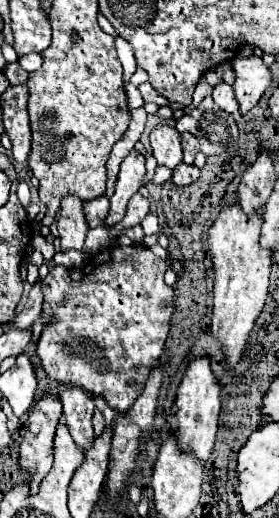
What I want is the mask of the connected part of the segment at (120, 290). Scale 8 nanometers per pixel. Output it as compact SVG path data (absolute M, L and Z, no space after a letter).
M131 244L131 246L113 246L113 248L107 248L107 250L101 250L99 254L91 254L87 258L87 262L81 266L81 268L65 268L65 266L55 266L49 276L41 282L43 286L43 296L45 296L45 302L43 302L43 312L41 312L41 318L47 320L45 326L43 326L43 332L39 336L39 342L37 342L37 356L41 360L41 366L45 370L45 374L55 380L55 382L61 382L61 384L69 384L69 386L77 386L93 396L101 396L107 400L107 404L111 408L115 408L117 412L127 412L135 398L143 392L143 386L145 386L145 380L147 380L147 374L149 374L149 368L153 364L157 364L159 356L163 354L163 346L165 346L165 340L167 340L167 334L169 334L169 320L171 320L171 314L175 310L173 306L173 288L167 286L163 282L163 274L167 270L167 262L157 258L147 246L143 244Z

